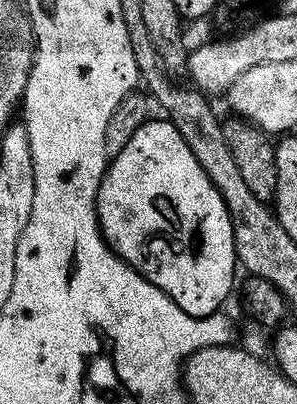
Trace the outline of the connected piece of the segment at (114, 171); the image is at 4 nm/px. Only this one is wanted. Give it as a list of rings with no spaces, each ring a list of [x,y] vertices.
[[[165,118],[153,119],[142,123],[140,129],[128,137],[128,145],[109,160],[98,190],[98,225],[110,248],[149,283],[156,285],[156,289],[176,301],[184,313],[192,317],[213,315],[234,287],[236,260],[232,221],[216,185],[200,167],[184,137]]]

